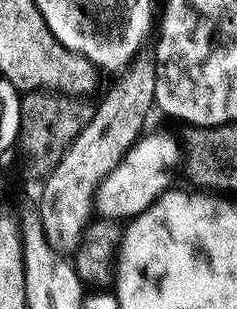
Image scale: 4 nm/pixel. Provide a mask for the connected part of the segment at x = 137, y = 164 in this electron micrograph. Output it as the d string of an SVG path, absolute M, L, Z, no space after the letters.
M164 130L145 133L126 152L126 156L98 184L94 210L99 217L131 220L138 217L150 204L172 185L172 173L182 166L182 142Z

